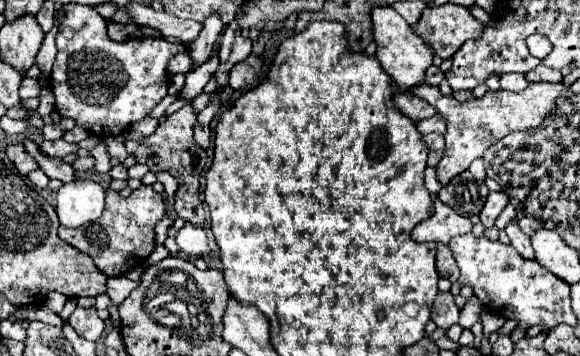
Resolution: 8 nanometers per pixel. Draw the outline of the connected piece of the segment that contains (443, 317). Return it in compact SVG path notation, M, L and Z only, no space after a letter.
M439 293L433 301L431 307L431 319L437 323L437 327L441 329L449 329L453 323L457 323L459 319L459 309L453 301L451 293Z

